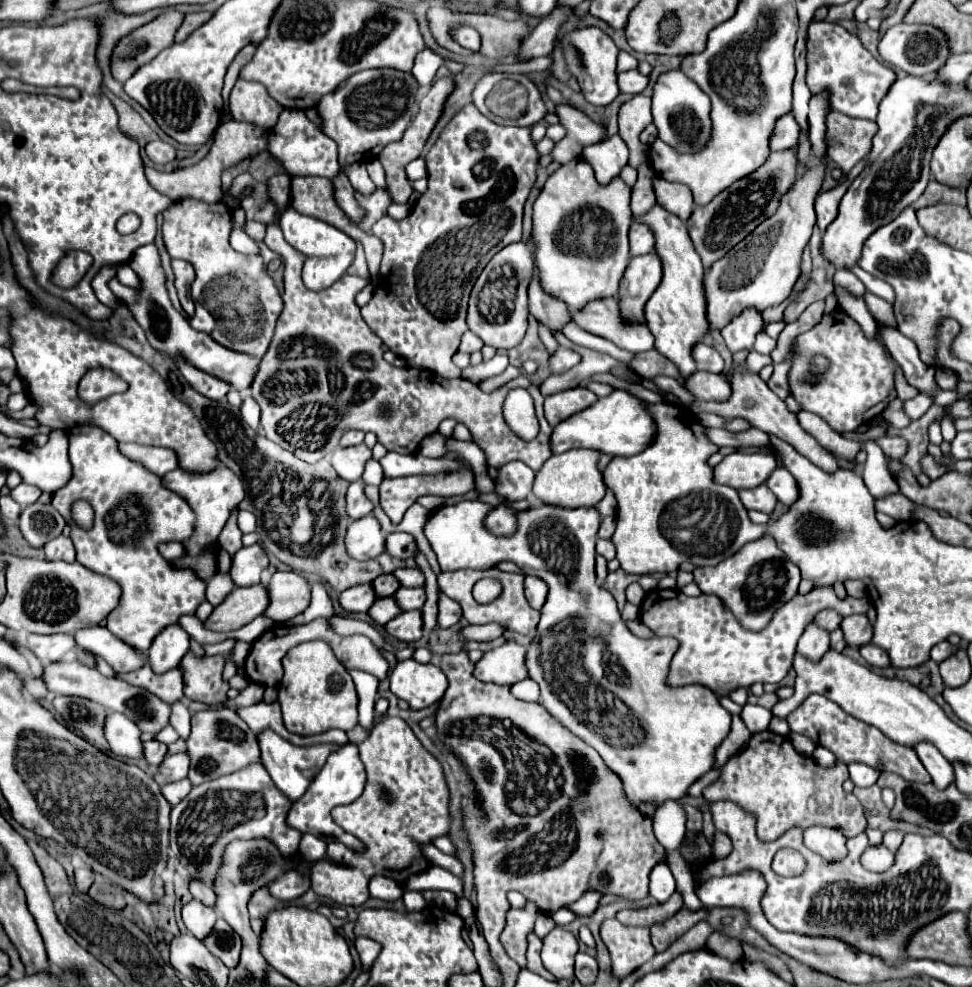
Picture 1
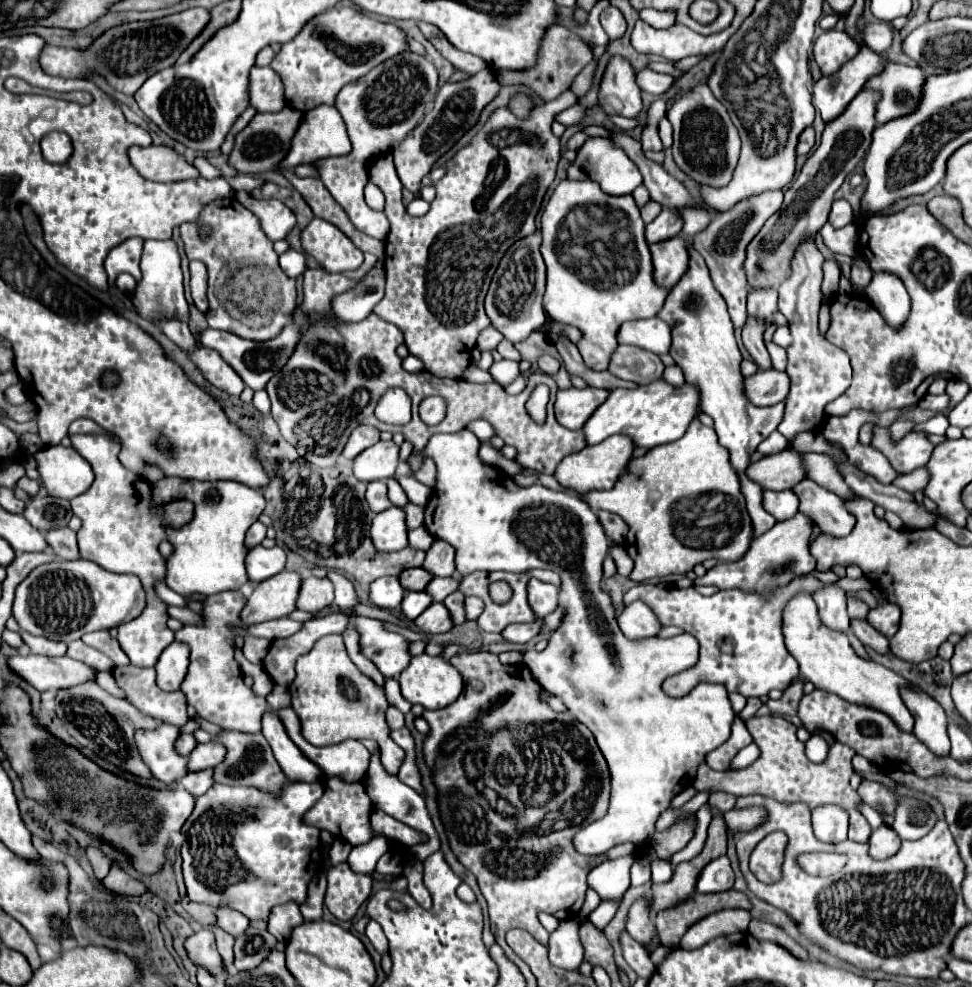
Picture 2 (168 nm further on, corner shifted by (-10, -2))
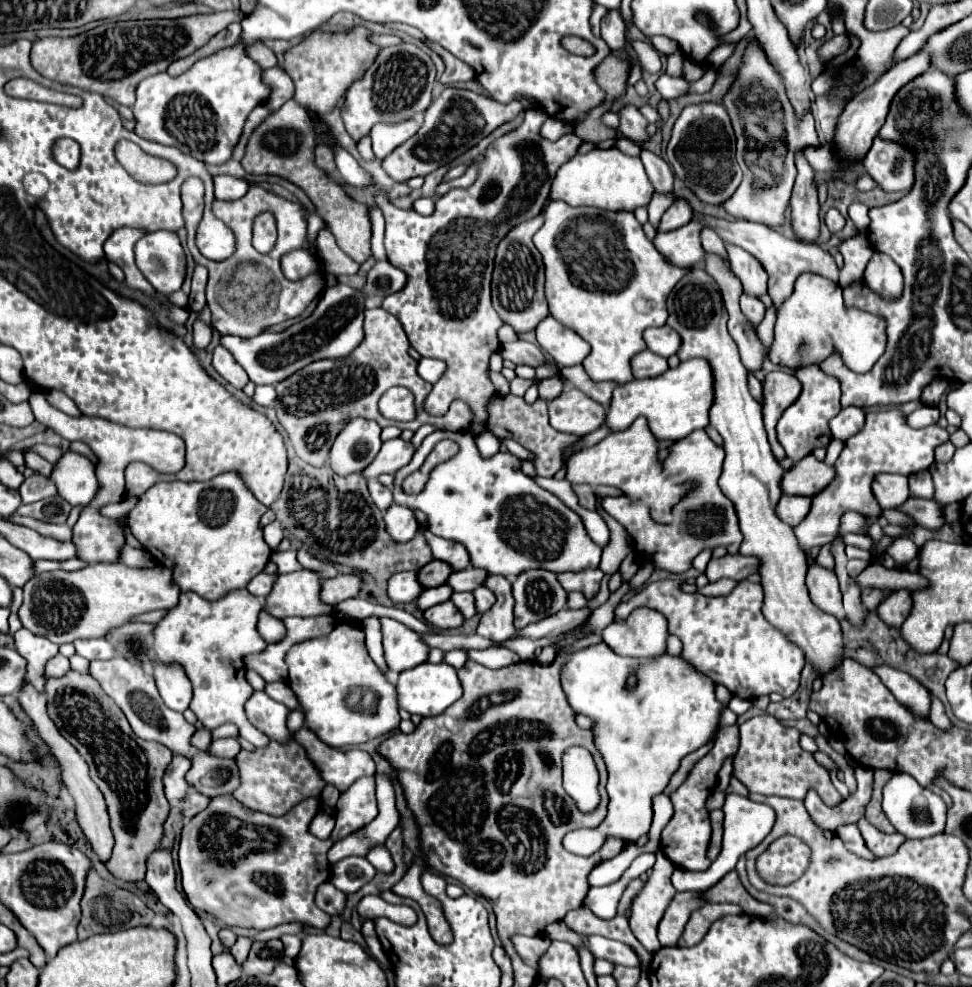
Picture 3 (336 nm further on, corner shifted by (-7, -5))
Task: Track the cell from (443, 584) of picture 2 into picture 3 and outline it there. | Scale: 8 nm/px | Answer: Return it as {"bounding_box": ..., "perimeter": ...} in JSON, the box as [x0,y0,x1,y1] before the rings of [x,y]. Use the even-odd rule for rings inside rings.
{"bounding_box":[447,566,489,592],"perimeter":[[[469,566],[469,568],[465,568],[465,570],[453,572],[453,574],[449,576],[447,584],[449,584],[455,592],[465,592],[465,590],[471,592],[471,590],[475,590],[477,586],[481,586],[487,576],[489,576],[489,574],[485,574],[485,570],[477,570],[475,566]]]}

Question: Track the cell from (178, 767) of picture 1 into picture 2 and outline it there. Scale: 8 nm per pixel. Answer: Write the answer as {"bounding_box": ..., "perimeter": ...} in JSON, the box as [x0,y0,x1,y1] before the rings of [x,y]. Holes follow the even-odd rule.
{"bounding_box":[188,743,226,771],"perimeter":[[[204,743],[204,745],[196,745],[196,749],[188,755],[188,771],[202,771],[202,769],[210,769],[216,767],[218,763],[222,763],[226,755],[226,749],[220,743]]]}

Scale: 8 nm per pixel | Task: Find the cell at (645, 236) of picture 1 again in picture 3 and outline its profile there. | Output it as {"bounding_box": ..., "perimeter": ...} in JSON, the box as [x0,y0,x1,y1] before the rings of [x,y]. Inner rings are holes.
{"bounding_box":[659,198,693,232],"perimeter":[[[677,198],[677,202],[673,202],[673,206],[669,206],[669,210],[663,214],[659,232],[677,230],[691,220],[693,220],[693,206],[685,198]]]}

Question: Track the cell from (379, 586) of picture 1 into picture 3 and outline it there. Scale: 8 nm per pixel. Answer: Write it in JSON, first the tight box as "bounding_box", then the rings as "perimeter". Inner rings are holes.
{"bounding_box":[419,560,453,588],"perimeter":[[[433,560],[433,562],[429,562],[425,568],[421,568],[419,572],[421,572],[421,574],[419,574],[419,582],[421,582],[425,588],[435,588],[435,586],[445,584],[447,578],[449,578],[449,574],[451,574],[453,570],[451,570],[449,564]]]}

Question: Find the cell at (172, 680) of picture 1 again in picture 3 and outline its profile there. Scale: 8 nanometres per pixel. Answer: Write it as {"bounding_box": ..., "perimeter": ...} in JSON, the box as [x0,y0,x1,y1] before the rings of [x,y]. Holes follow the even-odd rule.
{"bounding_box":[89,656,195,758],"perimeter":[[[115,656],[111,660],[95,660],[89,664],[89,674],[101,684],[101,688],[105,690],[107,696],[113,698],[113,702],[123,710],[123,714],[127,716],[133,732],[143,738],[143,740],[153,740],[153,742],[161,742],[163,746],[167,746],[173,754],[181,754],[185,758],[189,758],[191,752],[191,736],[195,734],[195,726],[191,726],[183,714],[169,710],[155,686],[153,676],[143,670],[141,664],[129,662],[127,658]]]}

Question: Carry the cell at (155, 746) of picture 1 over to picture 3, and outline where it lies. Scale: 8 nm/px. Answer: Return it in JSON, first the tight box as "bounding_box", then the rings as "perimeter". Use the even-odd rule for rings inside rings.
{"bounding_box":[191,728,211,750],"perimeter":[[[207,728],[197,730],[197,732],[193,734],[193,738],[191,738],[191,744],[193,744],[193,748],[197,748],[197,750],[207,750],[207,748],[211,746],[211,732],[209,732]]]}

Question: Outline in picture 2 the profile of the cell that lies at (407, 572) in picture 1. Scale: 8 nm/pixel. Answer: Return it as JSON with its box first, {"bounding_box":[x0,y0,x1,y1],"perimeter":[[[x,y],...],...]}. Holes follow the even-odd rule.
{"bounding_box":[422,539,456,577],"perimeter":[[[436,539],[426,553],[426,561],[424,561],[422,567],[428,573],[432,573],[434,577],[450,577],[456,571],[456,567],[454,567],[454,549],[448,543]]]}

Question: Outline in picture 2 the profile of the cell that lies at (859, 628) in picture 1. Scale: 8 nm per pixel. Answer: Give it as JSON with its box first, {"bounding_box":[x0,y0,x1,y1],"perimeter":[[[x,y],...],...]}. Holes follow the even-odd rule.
{"bounding_box":[866,605,900,639],"perimeter":[[[884,605],[884,607],[876,607],[870,609],[870,613],[866,615],[866,621],[880,631],[882,635],[886,635],[888,639],[898,631],[898,623],[900,623],[900,609],[898,605]]]}

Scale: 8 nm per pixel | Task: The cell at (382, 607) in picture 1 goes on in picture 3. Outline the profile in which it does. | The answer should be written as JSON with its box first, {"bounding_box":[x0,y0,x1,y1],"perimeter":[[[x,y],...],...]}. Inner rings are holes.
{"bounding_box":[417,584,453,610],"perimeter":[[[443,584],[443,586],[437,586],[437,588],[427,588],[427,590],[423,590],[423,594],[417,598],[417,606],[419,606],[421,610],[427,610],[427,608],[431,608],[431,606],[435,606],[435,604],[441,604],[441,602],[449,600],[451,594],[453,594],[453,590],[451,590],[449,584]]]}

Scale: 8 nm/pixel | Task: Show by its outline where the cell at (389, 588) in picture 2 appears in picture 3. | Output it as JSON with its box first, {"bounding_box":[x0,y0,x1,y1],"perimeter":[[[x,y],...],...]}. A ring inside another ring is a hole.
{"bounding_box":[387,570,425,604],"perimeter":[[[409,570],[409,572],[399,572],[391,576],[387,582],[387,590],[389,590],[391,602],[407,604],[407,602],[415,602],[425,588],[417,580],[417,570]]]}

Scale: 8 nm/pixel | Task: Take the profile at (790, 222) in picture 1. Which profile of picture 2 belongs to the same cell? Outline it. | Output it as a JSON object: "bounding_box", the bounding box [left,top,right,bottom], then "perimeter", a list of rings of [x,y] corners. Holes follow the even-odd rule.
{"bounding_box":[744,89,878,289],"perimeter":[[[862,89],[836,121],[826,123],[826,129],[822,133],[822,143],[806,159],[800,175],[784,191],[786,197],[782,207],[764,223],[760,233],[750,241],[746,249],[744,271],[746,271],[748,289],[778,287],[784,279],[788,279],[788,271],[792,267],[792,251],[796,251],[800,239],[804,239],[804,235],[816,237],[816,233],[824,227],[830,213],[830,205],[834,201],[834,193],[838,191],[846,175],[850,175],[854,167],[862,163],[870,147],[872,131],[876,127],[876,119],[874,119],[876,101],[878,101],[876,93]]]}

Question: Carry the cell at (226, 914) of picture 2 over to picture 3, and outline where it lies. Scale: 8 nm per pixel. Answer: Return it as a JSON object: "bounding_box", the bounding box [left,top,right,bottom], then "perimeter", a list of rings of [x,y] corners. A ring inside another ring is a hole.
{"bounding_box":[231,936,251,966],"perimeter":[[[241,936],[241,938],[235,942],[235,946],[231,946],[231,954],[233,954],[233,958],[237,960],[239,966],[243,966],[243,962],[245,962],[245,958],[247,958],[247,954],[249,954],[249,948],[251,948],[251,940],[245,938],[245,936]]]}

